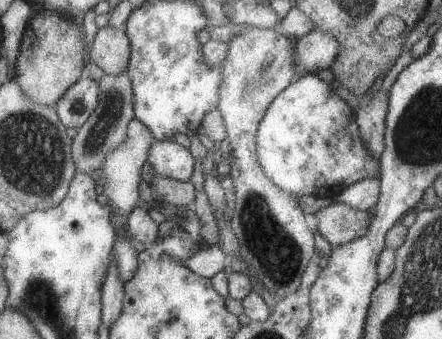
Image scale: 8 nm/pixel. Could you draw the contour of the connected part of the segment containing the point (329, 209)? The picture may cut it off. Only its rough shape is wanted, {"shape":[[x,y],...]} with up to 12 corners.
{"shape":[[332,203],[313,215],[334,247],[360,238],[366,211]]}

